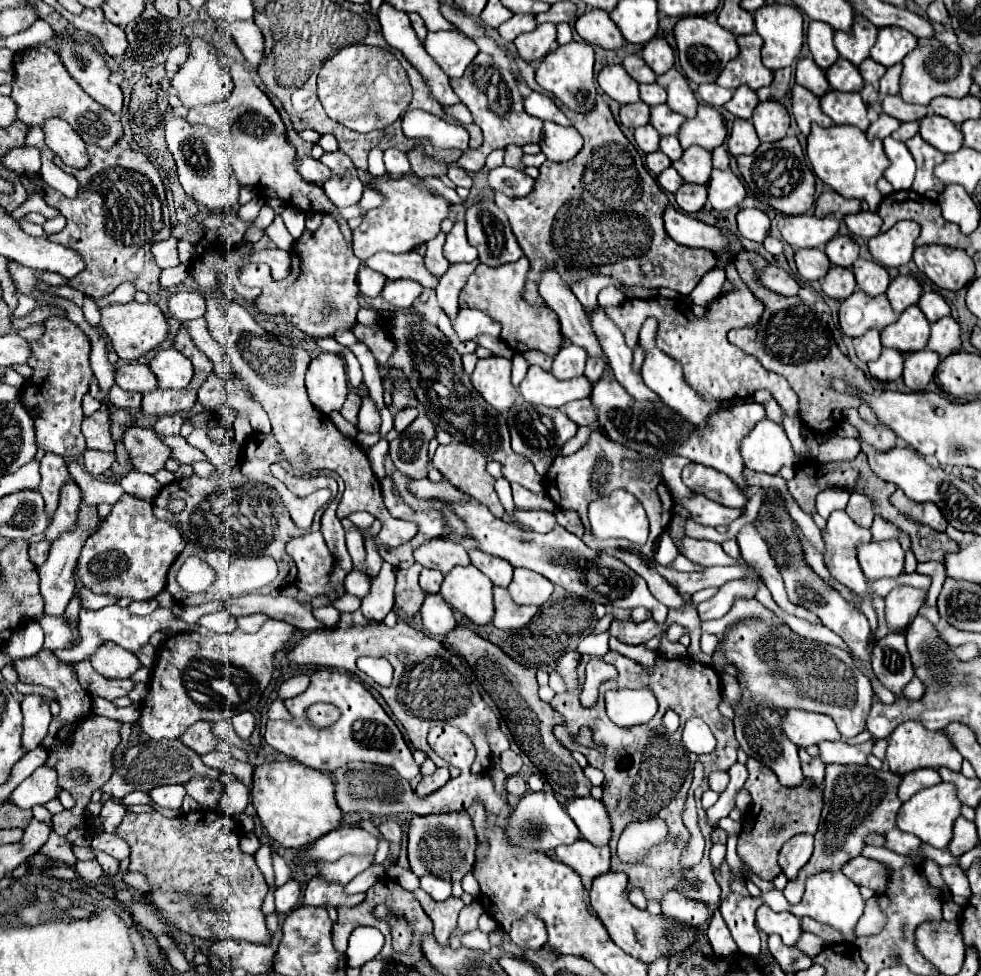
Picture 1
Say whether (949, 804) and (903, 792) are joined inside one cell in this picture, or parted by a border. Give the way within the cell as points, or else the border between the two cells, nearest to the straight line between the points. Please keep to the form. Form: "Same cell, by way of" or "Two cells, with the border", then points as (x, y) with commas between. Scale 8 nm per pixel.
Two cells, with the border (903, 803), (907, 802), (914, 794), (916, 794), (916, 792), (919, 792), (924, 788), (930, 788), (930, 786), (938, 785), (941, 781)

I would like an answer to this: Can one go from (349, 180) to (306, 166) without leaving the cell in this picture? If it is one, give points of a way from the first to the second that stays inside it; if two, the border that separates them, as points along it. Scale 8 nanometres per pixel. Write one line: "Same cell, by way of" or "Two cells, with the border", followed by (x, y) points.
Two cells, with the border (320, 160), (320, 162), (322, 162), (324, 166), (327, 166), (332, 171), (332, 177), (328, 178), (321, 185)

